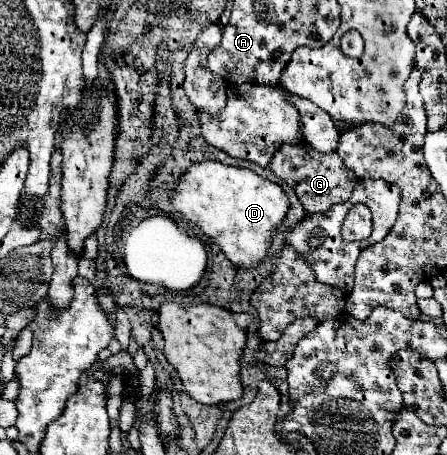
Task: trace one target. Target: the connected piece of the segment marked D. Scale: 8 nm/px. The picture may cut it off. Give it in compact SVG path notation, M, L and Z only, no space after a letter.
M217 161L197 163L197 165L189 167L187 173L179 179L177 191L171 197L171 203L187 221L197 225L207 237L211 237L237 269L253 269L269 257L273 233L281 225L281 221L285 219L285 215L291 207L287 193L277 183L271 183L249 169L229 167L229 165L223 165Z

